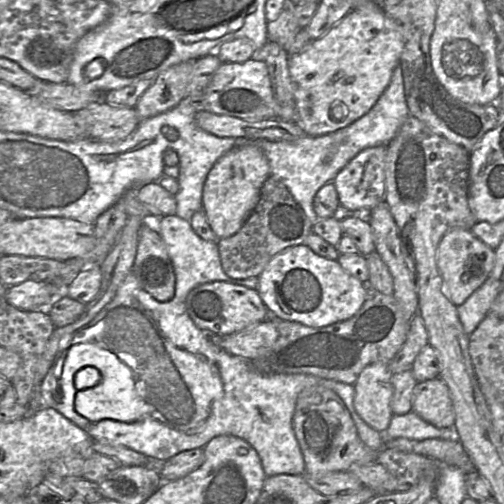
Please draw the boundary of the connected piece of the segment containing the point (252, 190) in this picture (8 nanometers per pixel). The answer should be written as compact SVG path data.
M256 145L237 146L218 159L203 188L203 209L217 239L231 237L241 229L257 206L261 188L269 176L268 159Z

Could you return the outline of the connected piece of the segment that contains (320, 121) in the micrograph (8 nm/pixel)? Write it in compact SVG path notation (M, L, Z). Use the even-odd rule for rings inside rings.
M379 7L379 9L353 9L343 19L336 23L325 35L311 41L297 54L289 55L289 73L294 87L294 99L296 103L296 122L305 134L308 136L320 136L335 132L351 125L369 112L389 85L393 71L400 63L403 46L404 43L399 26L393 19L387 16L382 7Z

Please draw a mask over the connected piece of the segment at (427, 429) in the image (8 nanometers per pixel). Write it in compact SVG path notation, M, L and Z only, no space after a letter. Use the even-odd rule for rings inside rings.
M410 411L404 415L393 415L383 437L385 441L400 437L418 441L432 438L457 439L457 432L454 427L437 428Z

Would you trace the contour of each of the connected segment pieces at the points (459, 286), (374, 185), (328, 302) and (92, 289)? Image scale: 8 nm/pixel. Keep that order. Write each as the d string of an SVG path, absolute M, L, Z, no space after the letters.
M453 229L441 239L437 250L437 267L448 299L460 306L491 275L495 250L477 238L471 230Z
M387 146L366 148L357 154L336 176L333 183L336 187L340 206L350 214L365 213L385 202L385 158Z
M304 244L276 254L258 276L257 291L274 317L320 328L351 318L366 297L366 284L346 272L337 260L319 256Z
M100 261L93 263L75 275L62 294L81 303L87 304L100 290L102 271Z

